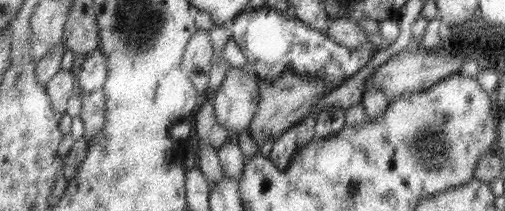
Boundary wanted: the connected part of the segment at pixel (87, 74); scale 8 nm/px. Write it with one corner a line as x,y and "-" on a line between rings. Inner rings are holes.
100,48
88,52
80,68
74,70
77,75
77,86
81,96
103,89
108,80
109,60

